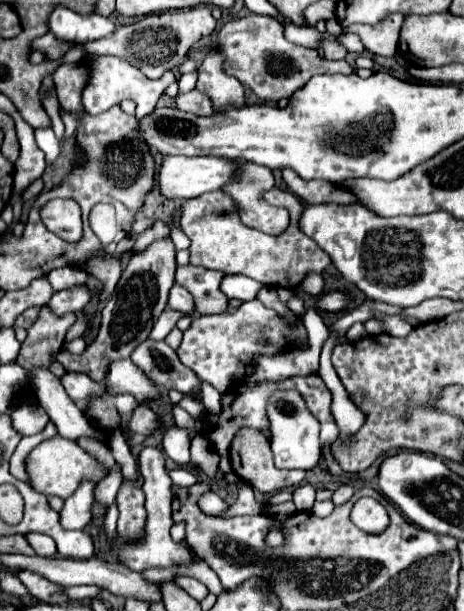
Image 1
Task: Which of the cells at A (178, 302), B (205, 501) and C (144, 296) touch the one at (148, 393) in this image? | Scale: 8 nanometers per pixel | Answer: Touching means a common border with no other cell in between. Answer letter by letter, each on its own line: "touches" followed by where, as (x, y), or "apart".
A: apart
B: apart
C: touches (111, 363)

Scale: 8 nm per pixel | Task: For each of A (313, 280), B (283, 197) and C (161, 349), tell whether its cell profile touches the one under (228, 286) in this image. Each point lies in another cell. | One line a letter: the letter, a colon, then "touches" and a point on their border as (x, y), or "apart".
A: apart
B: touches (247, 276)
C: apart

